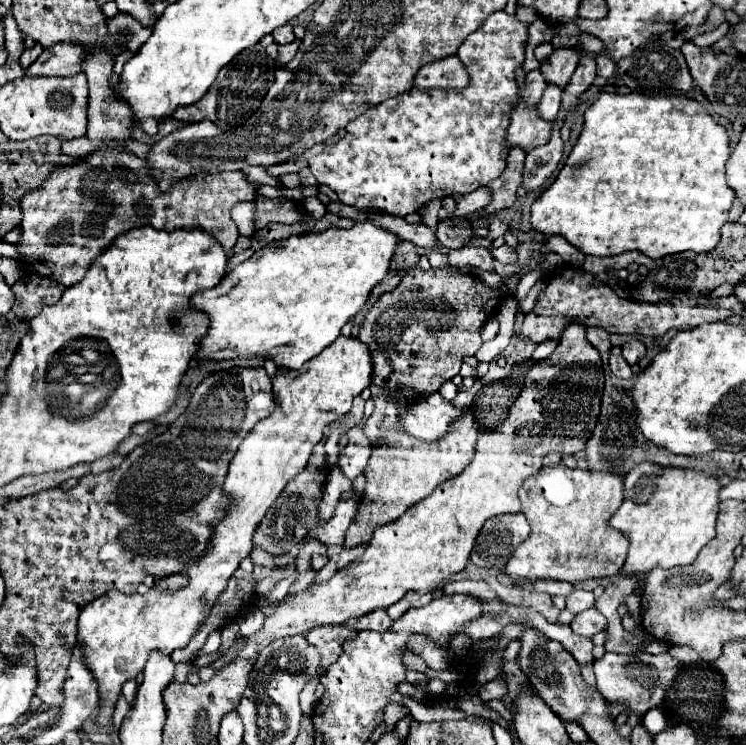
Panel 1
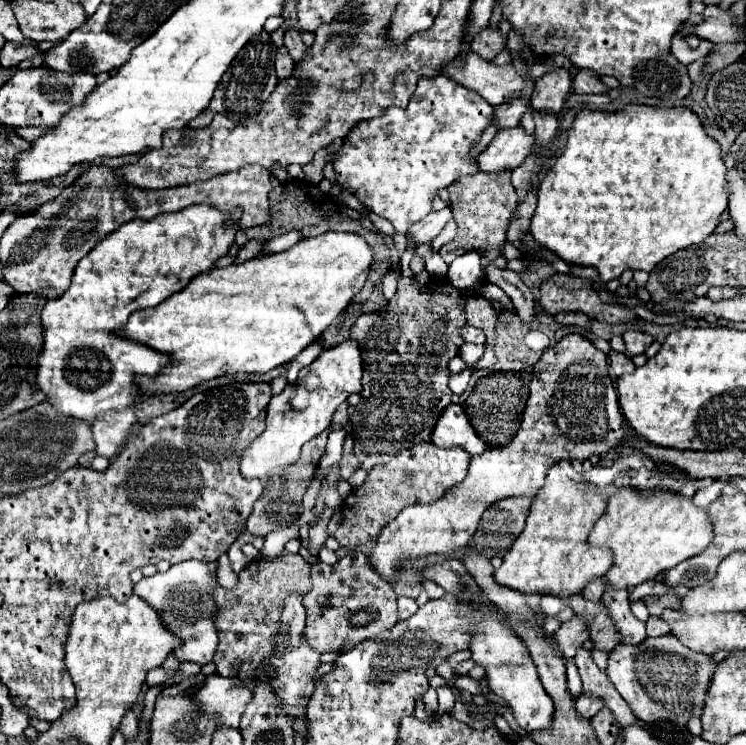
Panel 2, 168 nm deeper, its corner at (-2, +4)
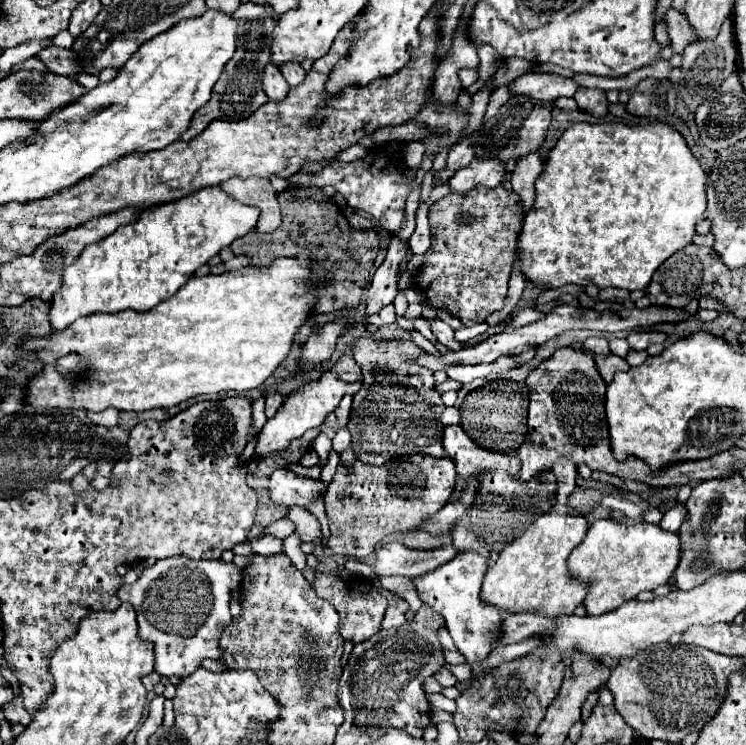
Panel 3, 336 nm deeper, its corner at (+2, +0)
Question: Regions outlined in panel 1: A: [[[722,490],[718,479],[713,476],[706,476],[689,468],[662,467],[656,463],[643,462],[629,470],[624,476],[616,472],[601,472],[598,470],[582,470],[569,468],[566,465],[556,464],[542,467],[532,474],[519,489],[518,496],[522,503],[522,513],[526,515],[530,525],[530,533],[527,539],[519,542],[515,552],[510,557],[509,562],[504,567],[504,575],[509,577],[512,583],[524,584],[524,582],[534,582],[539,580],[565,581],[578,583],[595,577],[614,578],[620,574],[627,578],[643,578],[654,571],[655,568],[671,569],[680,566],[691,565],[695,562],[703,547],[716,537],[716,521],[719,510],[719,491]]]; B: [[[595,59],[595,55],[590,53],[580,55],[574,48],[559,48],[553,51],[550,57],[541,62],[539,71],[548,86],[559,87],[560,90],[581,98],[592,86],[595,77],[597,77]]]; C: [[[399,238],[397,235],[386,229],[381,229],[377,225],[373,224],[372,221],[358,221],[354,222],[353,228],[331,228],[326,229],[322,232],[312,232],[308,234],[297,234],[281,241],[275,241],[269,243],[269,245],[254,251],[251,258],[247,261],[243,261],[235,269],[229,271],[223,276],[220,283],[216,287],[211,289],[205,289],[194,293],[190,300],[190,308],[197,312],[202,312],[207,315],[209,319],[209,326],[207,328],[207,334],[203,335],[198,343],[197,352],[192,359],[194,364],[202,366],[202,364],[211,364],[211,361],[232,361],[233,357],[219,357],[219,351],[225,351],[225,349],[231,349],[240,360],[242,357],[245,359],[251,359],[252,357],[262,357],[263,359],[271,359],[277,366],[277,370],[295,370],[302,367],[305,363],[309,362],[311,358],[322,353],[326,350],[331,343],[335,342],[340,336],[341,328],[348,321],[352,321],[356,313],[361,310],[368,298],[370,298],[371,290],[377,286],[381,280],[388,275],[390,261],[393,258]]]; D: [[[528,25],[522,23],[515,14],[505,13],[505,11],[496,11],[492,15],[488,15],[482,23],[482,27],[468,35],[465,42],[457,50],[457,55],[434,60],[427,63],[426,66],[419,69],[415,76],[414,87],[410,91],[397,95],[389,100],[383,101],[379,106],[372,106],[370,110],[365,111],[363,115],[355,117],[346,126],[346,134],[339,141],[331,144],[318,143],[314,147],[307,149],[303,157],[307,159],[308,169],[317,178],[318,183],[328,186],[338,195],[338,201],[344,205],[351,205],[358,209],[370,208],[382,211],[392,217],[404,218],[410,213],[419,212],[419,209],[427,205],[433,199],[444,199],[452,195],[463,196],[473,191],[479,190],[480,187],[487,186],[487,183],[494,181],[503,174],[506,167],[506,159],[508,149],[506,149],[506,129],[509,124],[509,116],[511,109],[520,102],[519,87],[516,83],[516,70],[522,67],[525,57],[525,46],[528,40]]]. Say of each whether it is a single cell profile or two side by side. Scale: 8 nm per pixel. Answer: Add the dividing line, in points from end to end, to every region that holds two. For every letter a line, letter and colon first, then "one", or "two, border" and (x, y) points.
A: two, border (624, 476), (622, 499), (607, 523), (627, 540), (627, 552), (620, 573)
B: two, border (580, 55), (573, 72), (564, 89)
C: one
D: two, border (457, 55), (469, 77), (466, 86), (461, 89), (414, 86)

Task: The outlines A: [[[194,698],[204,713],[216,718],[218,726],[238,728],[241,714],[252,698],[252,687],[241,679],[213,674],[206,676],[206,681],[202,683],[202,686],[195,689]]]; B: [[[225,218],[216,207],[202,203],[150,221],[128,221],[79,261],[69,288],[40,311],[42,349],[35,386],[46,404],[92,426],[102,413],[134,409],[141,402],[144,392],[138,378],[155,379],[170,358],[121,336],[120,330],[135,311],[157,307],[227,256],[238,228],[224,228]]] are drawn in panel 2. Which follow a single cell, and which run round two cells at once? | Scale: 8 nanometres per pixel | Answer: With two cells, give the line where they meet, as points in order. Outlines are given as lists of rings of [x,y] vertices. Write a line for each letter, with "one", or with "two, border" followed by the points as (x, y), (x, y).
A: one
B: one

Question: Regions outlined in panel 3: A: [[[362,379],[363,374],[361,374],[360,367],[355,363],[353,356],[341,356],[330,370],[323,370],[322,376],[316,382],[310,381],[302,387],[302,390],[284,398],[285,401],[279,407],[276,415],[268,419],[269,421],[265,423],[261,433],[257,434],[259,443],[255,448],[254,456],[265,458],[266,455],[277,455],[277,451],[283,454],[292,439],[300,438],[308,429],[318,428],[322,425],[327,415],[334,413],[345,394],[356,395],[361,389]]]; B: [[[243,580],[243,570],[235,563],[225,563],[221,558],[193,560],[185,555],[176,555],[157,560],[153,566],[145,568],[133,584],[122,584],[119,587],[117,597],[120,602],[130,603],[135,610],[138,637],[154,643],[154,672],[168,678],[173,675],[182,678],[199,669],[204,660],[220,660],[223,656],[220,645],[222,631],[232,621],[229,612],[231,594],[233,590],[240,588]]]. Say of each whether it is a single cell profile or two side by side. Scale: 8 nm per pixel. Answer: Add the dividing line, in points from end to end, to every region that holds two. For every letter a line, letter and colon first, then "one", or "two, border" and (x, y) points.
A: one
B: one

